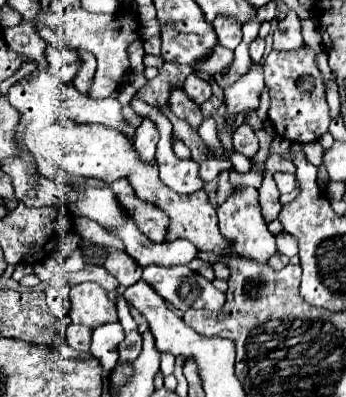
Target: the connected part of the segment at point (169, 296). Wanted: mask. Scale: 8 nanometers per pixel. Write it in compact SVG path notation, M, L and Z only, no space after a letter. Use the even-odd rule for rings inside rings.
M149 264L143 268L143 280L177 310L203 308L217 312L225 304L225 294L185 264L173 268Z

